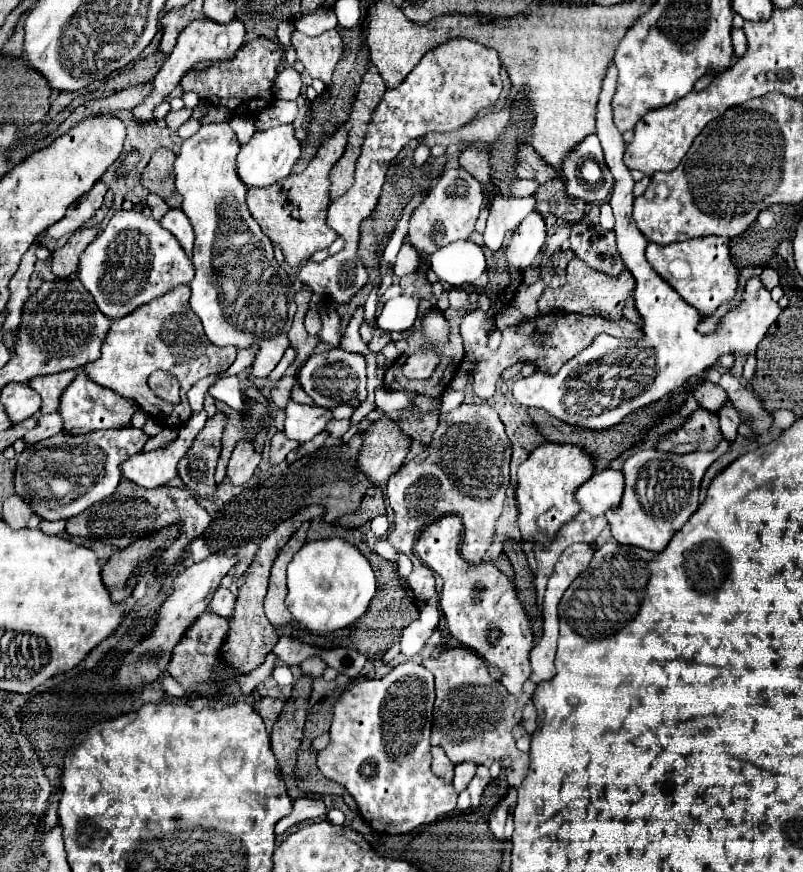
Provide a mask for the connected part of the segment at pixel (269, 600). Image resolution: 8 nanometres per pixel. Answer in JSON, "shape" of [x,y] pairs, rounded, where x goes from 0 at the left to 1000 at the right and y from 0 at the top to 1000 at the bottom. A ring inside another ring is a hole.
{"shape":[[[380,597],[380,600],[362,614],[362,618],[360,618],[357,625],[350,630],[350,634],[345,636],[345,641],[342,641],[342,646],[340,646],[337,662],[335,662],[335,678],[333,678],[333,685],[330,685],[330,705],[333,705],[333,710],[335,710],[340,717],[355,717],[355,714],[370,717],[370,714],[365,712],[362,703],[360,703],[357,696],[355,696],[355,682],[357,682],[357,675],[355,675],[355,653],[357,653],[360,643],[365,641],[365,636],[367,636],[367,634],[375,630],[375,625],[380,623],[380,611],[382,611],[382,607],[385,607],[385,600]]]}

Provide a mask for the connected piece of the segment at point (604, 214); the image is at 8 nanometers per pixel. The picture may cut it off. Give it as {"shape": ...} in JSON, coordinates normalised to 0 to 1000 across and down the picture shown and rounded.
{"shape":[[[755,232],[747,236],[747,258],[753,264],[762,264],[766,256],[762,240],[760,237],[751,237],[751,235],[757,234]]]}

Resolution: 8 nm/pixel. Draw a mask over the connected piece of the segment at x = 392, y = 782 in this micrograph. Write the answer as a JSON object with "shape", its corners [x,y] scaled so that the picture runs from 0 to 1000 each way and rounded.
{"shape":[[[502,758],[487,767],[474,779],[455,779],[432,790],[417,806],[412,850],[397,861],[395,880],[400,886],[420,898],[425,898],[435,912],[445,919],[447,932],[465,953],[474,958],[509,955],[522,946],[539,944],[547,937],[559,935],[569,923],[569,909],[559,898],[537,889],[534,868],[534,841],[539,825],[542,786],[539,773],[519,758]]]}

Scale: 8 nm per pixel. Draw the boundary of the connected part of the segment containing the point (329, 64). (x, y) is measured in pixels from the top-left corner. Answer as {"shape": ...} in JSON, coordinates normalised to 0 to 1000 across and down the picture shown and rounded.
{"shape":[[[412,33],[395,42],[365,36],[362,49],[370,58],[370,68],[380,75],[380,81],[390,91],[400,91],[405,97],[410,97],[412,84],[427,63],[427,47],[422,36]]]}

